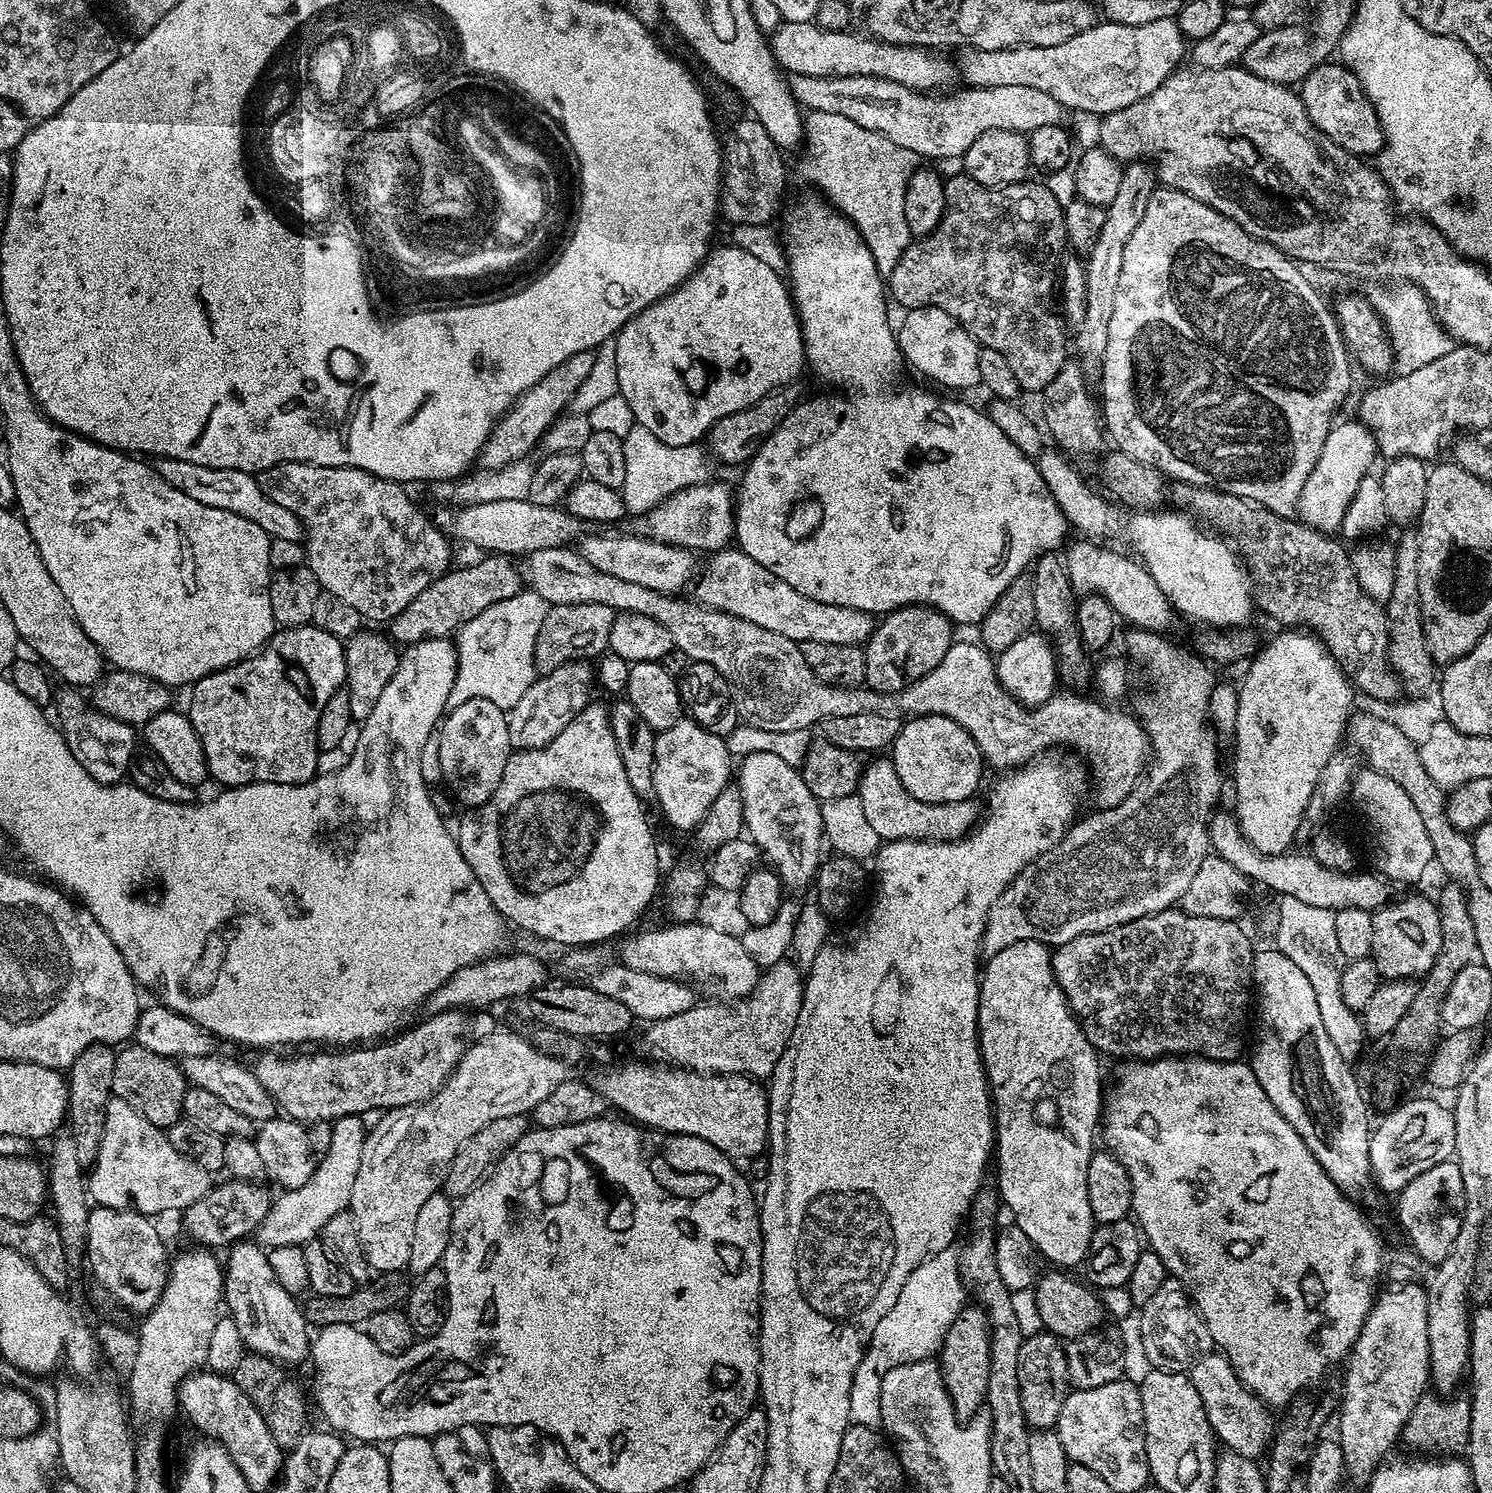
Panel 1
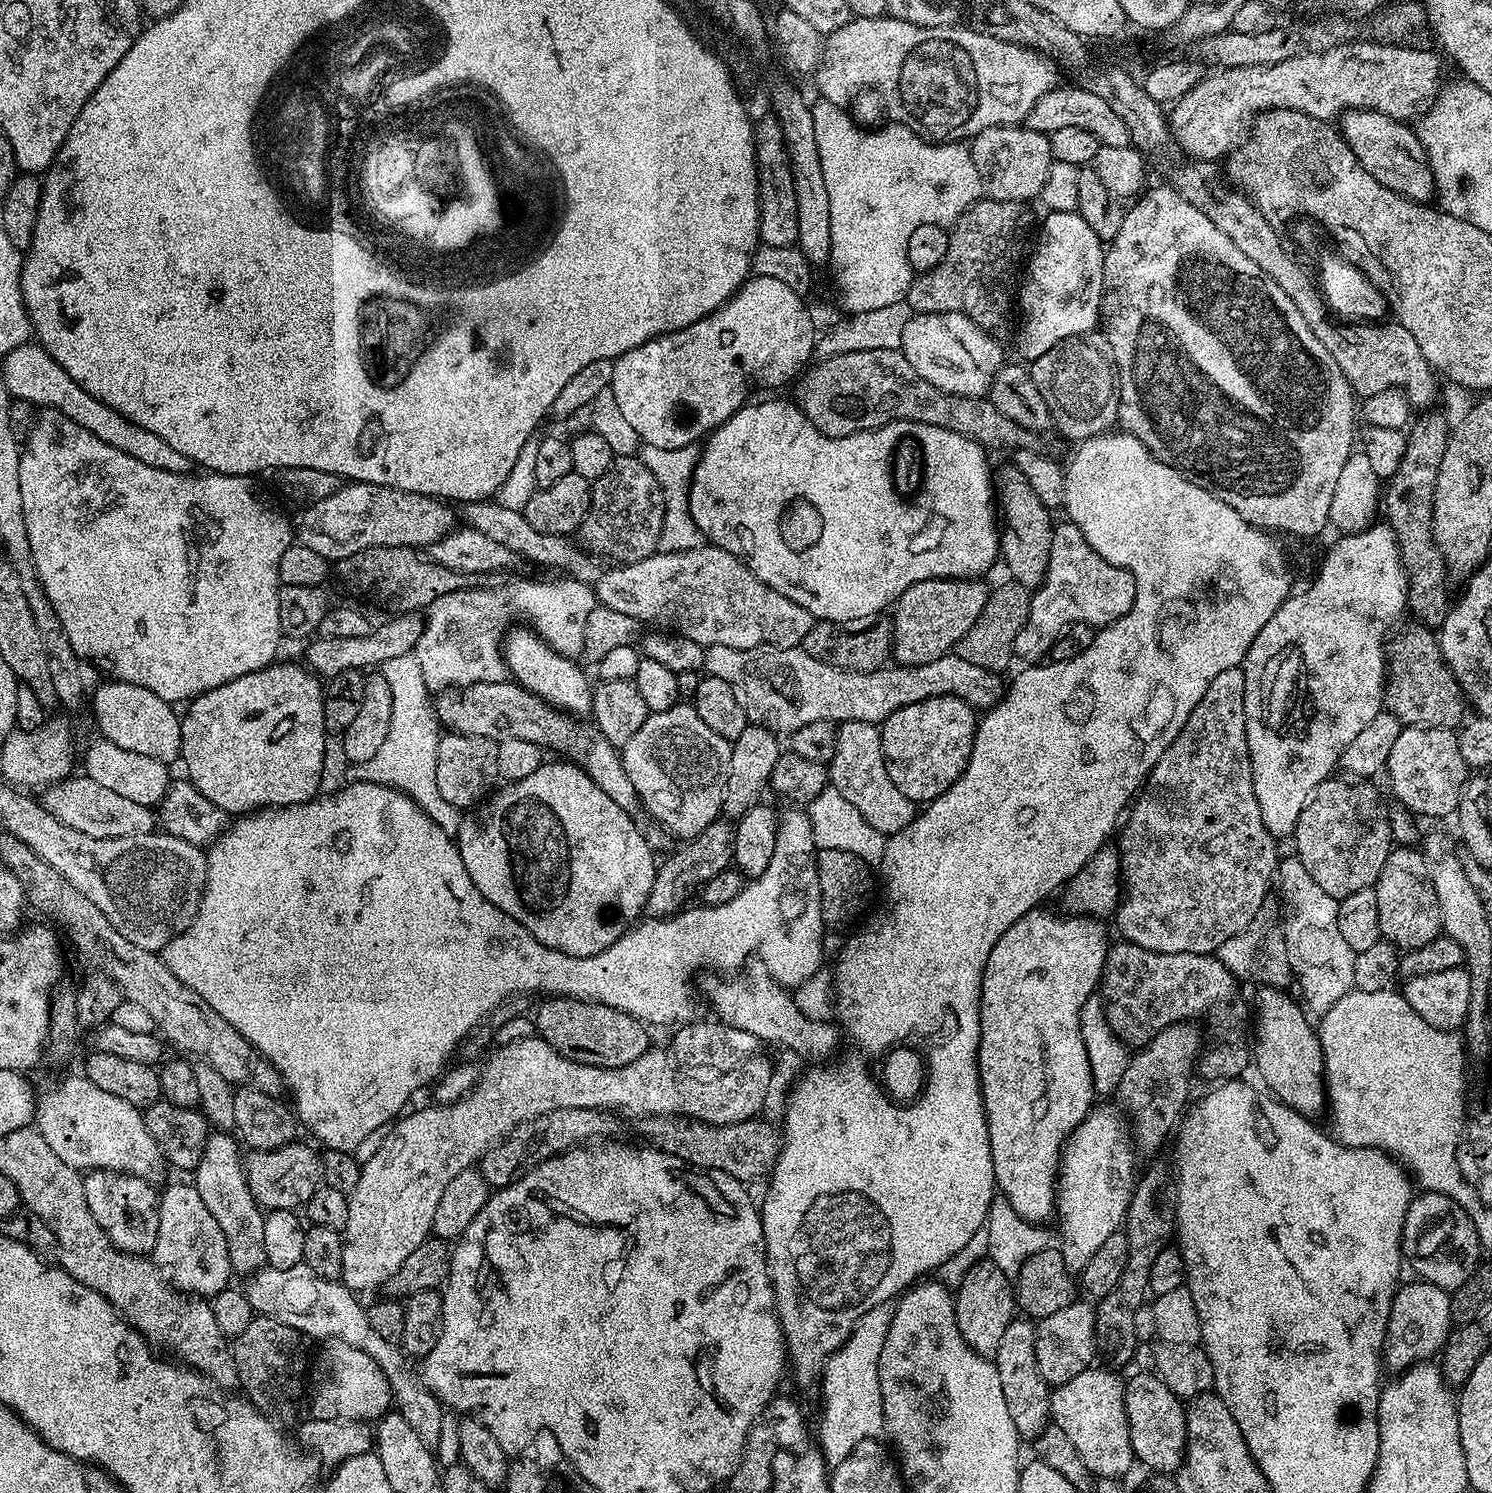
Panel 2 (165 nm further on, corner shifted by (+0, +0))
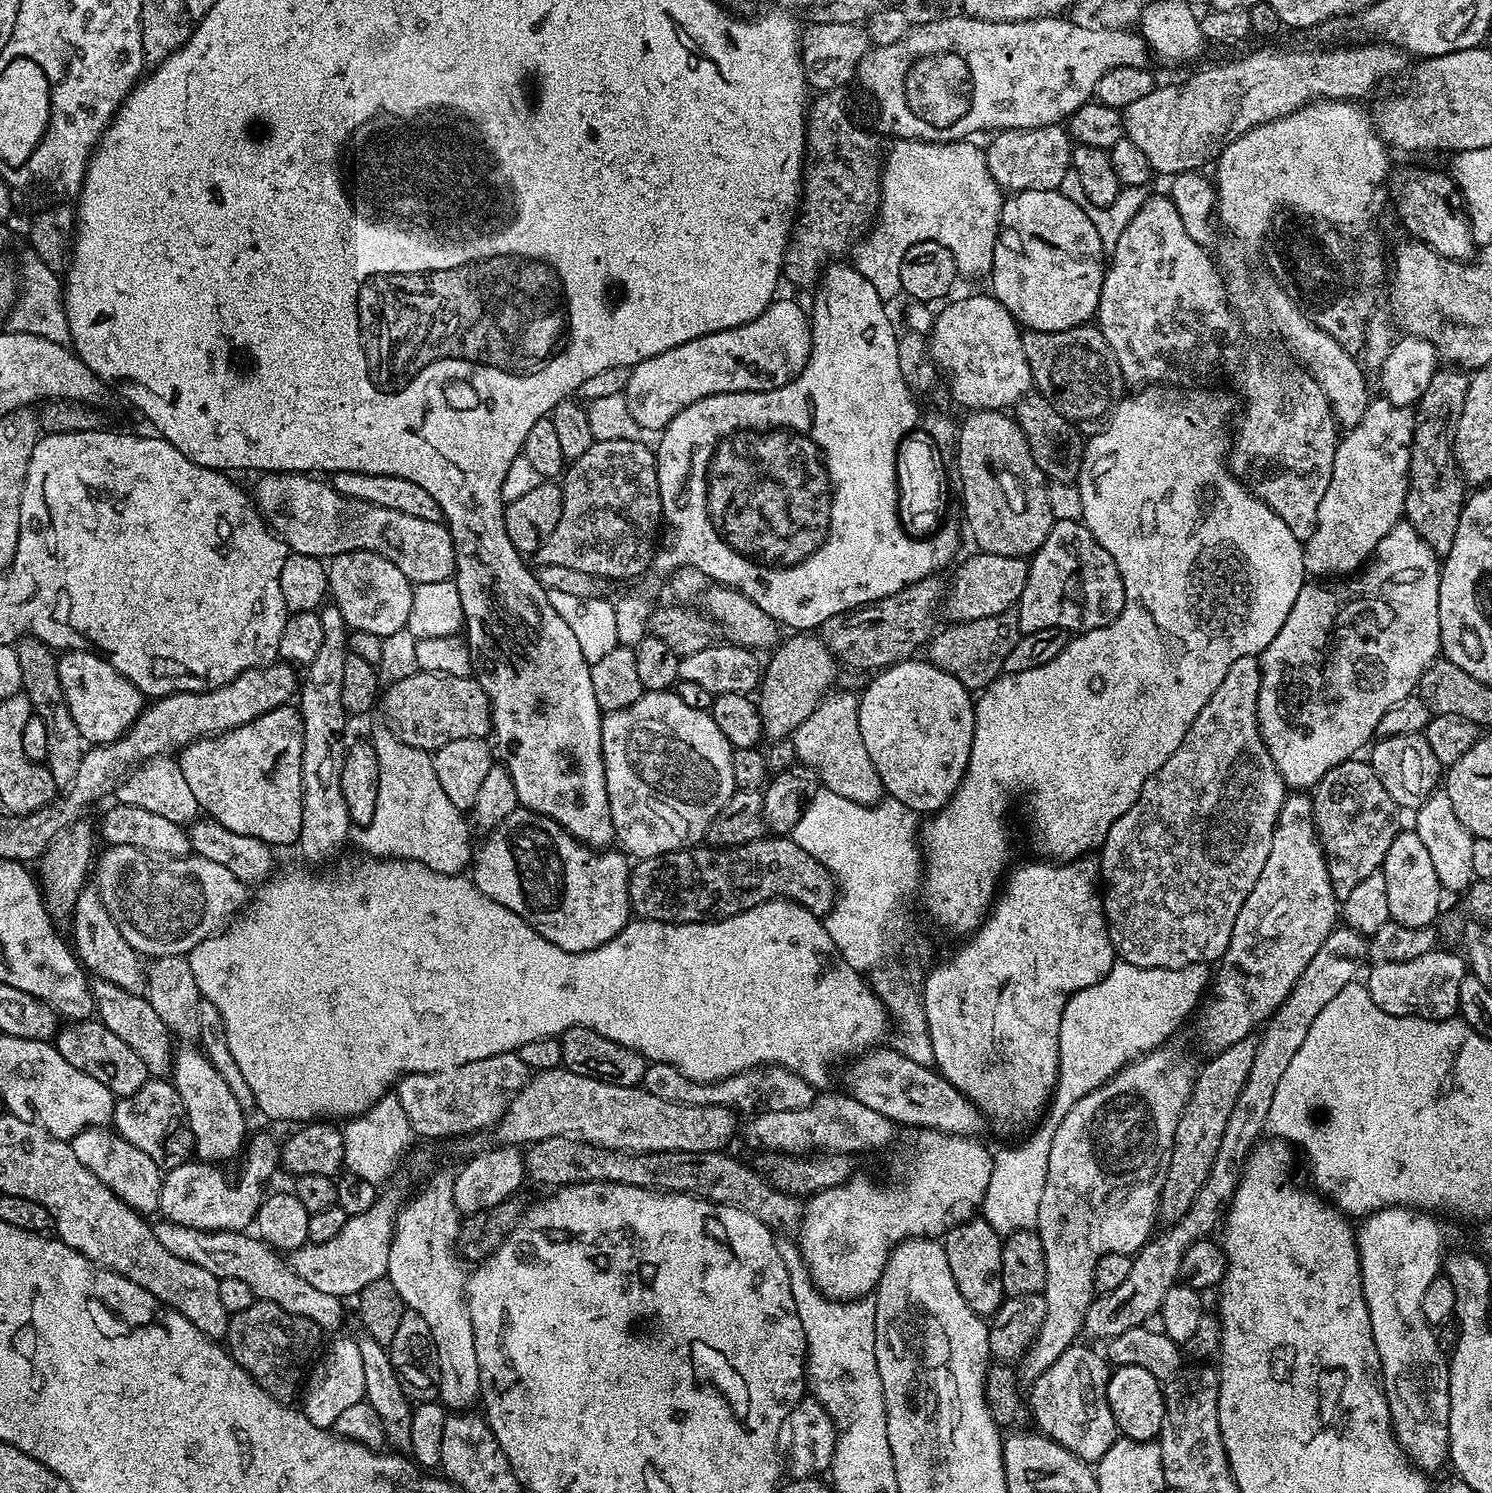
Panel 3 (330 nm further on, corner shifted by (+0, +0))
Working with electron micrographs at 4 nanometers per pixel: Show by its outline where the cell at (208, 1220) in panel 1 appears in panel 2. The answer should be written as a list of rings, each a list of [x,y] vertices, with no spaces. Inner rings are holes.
[[[291,1142],[278,1149],[258,1149],[249,1151],[243,1157],[244,1173],[248,1189],[261,1209],[293,1210],[307,1205],[314,1190],[321,1187],[319,1151],[315,1152],[308,1144]]]

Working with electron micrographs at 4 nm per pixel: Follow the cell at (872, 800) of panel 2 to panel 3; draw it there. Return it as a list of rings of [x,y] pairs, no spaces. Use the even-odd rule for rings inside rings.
[[[835,692],[825,695],[814,714],[810,714],[810,718],[806,718],[806,722],[792,733],[790,739],[796,759],[816,771],[827,791],[842,794],[842,798],[850,798],[850,802],[869,806],[879,804],[885,791],[878,770],[874,770],[874,762],[870,762],[870,754],[862,743],[862,730],[858,730],[860,702],[857,693]]]

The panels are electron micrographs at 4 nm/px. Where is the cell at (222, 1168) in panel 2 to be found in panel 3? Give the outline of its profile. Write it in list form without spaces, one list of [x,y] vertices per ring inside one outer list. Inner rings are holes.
[[[180,1046],[175,1049],[172,1061],[171,1081],[176,1085],[178,1094],[184,1103],[183,1119],[186,1128],[192,1131],[192,1140],[196,1143],[196,1152],[201,1161],[224,1162],[241,1155],[246,1144],[244,1131],[248,1124],[244,1121],[246,1110],[234,1098],[230,1088],[222,1080],[221,1074],[209,1062],[204,1052],[196,1046]]]

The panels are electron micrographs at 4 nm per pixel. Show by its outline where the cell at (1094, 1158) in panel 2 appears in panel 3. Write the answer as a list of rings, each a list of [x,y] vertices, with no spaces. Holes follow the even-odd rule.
[[[1172,1046],[1155,1048],[1152,1052],[1140,1057],[1139,1060],[1132,1061],[1114,1079],[1105,1082],[1098,1090],[1086,1094],[1086,1098],[1077,1102],[1070,1110],[1070,1114],[1066,1114],[1066,1118],[1062,1118],[1062,1126],[1058,1126],[1058,1130],[1054,1134],[1054,1142],[1050,1142],[1046,1190],[1042,1190],[1042,1202],[1038,1202],[1038,1222],[1035,1226],[1035,1231],[1040,1234],[1042,1250],[1046,1258],[1046,1282],[1042,1293],[1046,1298],[1046,1318],[1042,1318],[1042,1326],[1036,1337],[1033,1338],[1031,1348],[1018,1361],[1018,1376],[1021,1381],[1031,1382],[1037,1380],[1042,1374],[1046,1374],[1046,1370],[1050,1370],[1050,1366],[1054,1366],[1054,1362],[1058,1362],[1058,1358],[1062,1358],[1066,1349],[1077,1343],[1079,1336],[1076,1335],[1084,1332],[1084,1319],[1088,1307],[1094,1299],[1094,1266],[1098,1262],[1098,1258],[1102,1258],[1106,1254],[1126,1254],[1127,1256],[1136,1254],[1144,1244],[1147,1244],[1156,1228],[1155,1224],[1158,1224],[1160,1195],[1162,1186],[1166,1182],[1166,1170],[1170,1166],[1170,1154],[1174,1150],[1174,1130],[1178,1130],[1178,1118],[1182,1118],[1182,1114],[1186,1110],[1188,1099],[1192,1096],[1192,1087],[1196,1084],[1198,1075],[1198,1064],[1188,1060],[1186,1053],[1168,1047]]]

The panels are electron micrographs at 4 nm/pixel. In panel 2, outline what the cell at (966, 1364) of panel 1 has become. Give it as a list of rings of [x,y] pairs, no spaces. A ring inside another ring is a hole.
[[[985,1258],[978,1261],[955,1289],[956,1325],[962,1330],[962,1338],[979,1356],[995,1357],[998,1345],[1002,1342],[1002,1334],[1006,1334],[1006,1326],[1017,1315],[1014,1284],[1009,1276],[1002,1274],[998,1266]]]

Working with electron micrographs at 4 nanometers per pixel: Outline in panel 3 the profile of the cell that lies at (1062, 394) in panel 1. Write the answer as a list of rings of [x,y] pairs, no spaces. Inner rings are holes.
[[[1081,326],[1057,332],[1028,330],[1021,335],[1020,341],[1030,366],[1035,391],[1045,396],[1073,424],[1099,425],[1111,416],[1112,409],[1125,395],[1126,385],[1118,358],[1114,358],[1114,350],[1110,350],[1099,327]]]

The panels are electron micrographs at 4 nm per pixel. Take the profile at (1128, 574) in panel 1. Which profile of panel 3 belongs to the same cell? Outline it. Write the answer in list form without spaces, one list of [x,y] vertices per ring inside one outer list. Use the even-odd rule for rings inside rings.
[[[1055,521],[1050,534],[1046,534],[1046,542],[1042,542],[1042,546],[1030,557],[1026,590],[1022,590],[1022,598],[1018,605],[1021,633],[1037,632],[1047,628],[1066,628],[1072,634],[1088,632],[1091,628],[1101,628],[1114,622],[1123,605],[1122,574],[1118,574],[1114,558],[1110,558],[1110,554],[1106,554],[1106,550],[1098,546],[1094,534],[1090,534],[1090,530],[1083,522]]]

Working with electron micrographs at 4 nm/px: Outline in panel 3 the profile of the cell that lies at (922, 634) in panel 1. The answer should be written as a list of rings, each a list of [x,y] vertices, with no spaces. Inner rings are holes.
[[[979,550],[973,553],[969,560],[959,561],[960,569],[952,584],[950,580],[946,588],[947,619],[952,622],[990,618],[994,614],[1011,612],[1019,605],[1022,590],[1026,590],[1029,561],[1025,557],[1003,556]]]

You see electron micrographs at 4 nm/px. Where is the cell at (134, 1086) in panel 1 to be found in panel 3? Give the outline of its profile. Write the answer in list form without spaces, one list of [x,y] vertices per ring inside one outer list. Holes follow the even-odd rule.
[[[95,1019],[65,1025],[57,1031],[54,1043],[70,1066],[90,1074],[90,1078],[98,1078],[98,1082],[102,1082],[102,1086],[106,1086],[117,1098],[134,1094],[134,1090],[142,1090],[144,1083],[150,1079],[146,1066],[142,1058],[138,1058],[138,1054],[134,1054],[122,1038],[118,1038],[118,1034],[110,1034],[108,1027]]]

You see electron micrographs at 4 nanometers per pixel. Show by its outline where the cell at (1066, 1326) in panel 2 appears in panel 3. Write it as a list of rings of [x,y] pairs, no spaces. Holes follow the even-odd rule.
[[[1200,1220],[1200,1226],[1196,1228],[1196,1224],[1180,1224],[1180,1228],[1175,1228],[1172,1224],[1155,1233],[1154,1237],[1160,1240],[1160,1244],[1164,1244],[1164,1248],[1156,1248],[1151,1240],[1143,1245],[1133,1257],[1130,1273],[1122,1285],[1108,1293],[1099,1293],[1092,1300],[1084,1319],[1084,1332],[1094,1338],[1109,1340],[1125,1330],[1141,1327],[1146,1318],[1159,1312],[1167,1291],[1179,1279],[1182,1255],[1193,1242],[1201,1239],[1196,1232],[1202,1238],[1212,1234],[1208,1229],[1208,1220]]]

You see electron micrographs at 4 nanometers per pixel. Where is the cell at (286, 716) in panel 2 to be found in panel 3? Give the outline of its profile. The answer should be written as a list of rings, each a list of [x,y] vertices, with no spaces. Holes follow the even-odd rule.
[[[285,706],[275,708],[258,718],[254,722],[246,722],[229,732],[223,732],[220,736],[196,740],[192,744],[187,744],[179,753],[178,763],[182,770],[182,775],[186,778],[186,783],[190,785],[190,791],[193,792],[194,798],[198,802],[200,812],[205,817],[217,820],[226,830],[234,830],[234,834],[250,834],[270,846],[276,844],[295,845],[300,839],[302,830],[302,750],[304,749],[304,719],[300,716],[300,709],[296,706]]]

